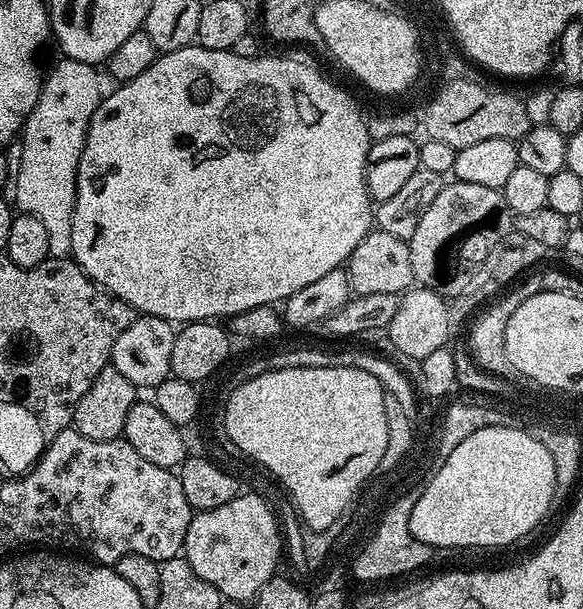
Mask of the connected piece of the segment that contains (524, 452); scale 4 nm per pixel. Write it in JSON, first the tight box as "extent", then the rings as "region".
{"extent":[411,426,556,550],"region":[[[491,426],[490,428],[480,428],[475,430],[470,437],[463,439],[455,450],[443,456],[437,465],[437,472],[434,477],[427,482],[426,489],[419,496],[414,509],[411,510],[411,534],[419,542],[431,546],[434,550],[441,548],[505,548],[508,544],[513,544],[516,540],[521,540],[545,515],[550,515],[553,492],[556,490],[556,466],[552,461],[552,456],[547,450],[547,446],[541,441],[537,441],[532,434],[524,432],[522,429],[504,428],[503,426]]]}

